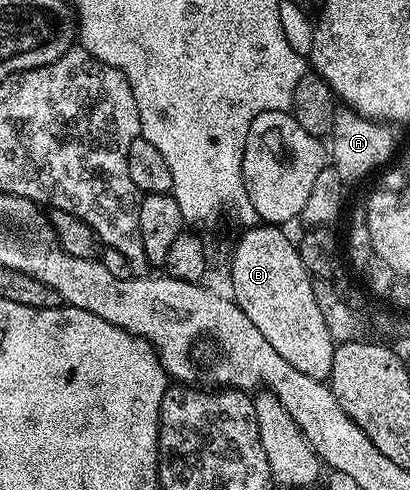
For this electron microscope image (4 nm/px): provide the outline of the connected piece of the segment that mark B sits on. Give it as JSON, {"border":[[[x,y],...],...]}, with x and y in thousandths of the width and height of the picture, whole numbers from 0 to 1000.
{"border":[[[629,455],[573,496],[561,524],[566,610],[585,635],[624,659],[624,676],[634,676],[722,757],[741,757],[741,765],[761,765],[773,778],[795,778],[810,757],[820,700],[771,622],[768,567],[741,545],[724,498],[688,473],[680,461]]]}

